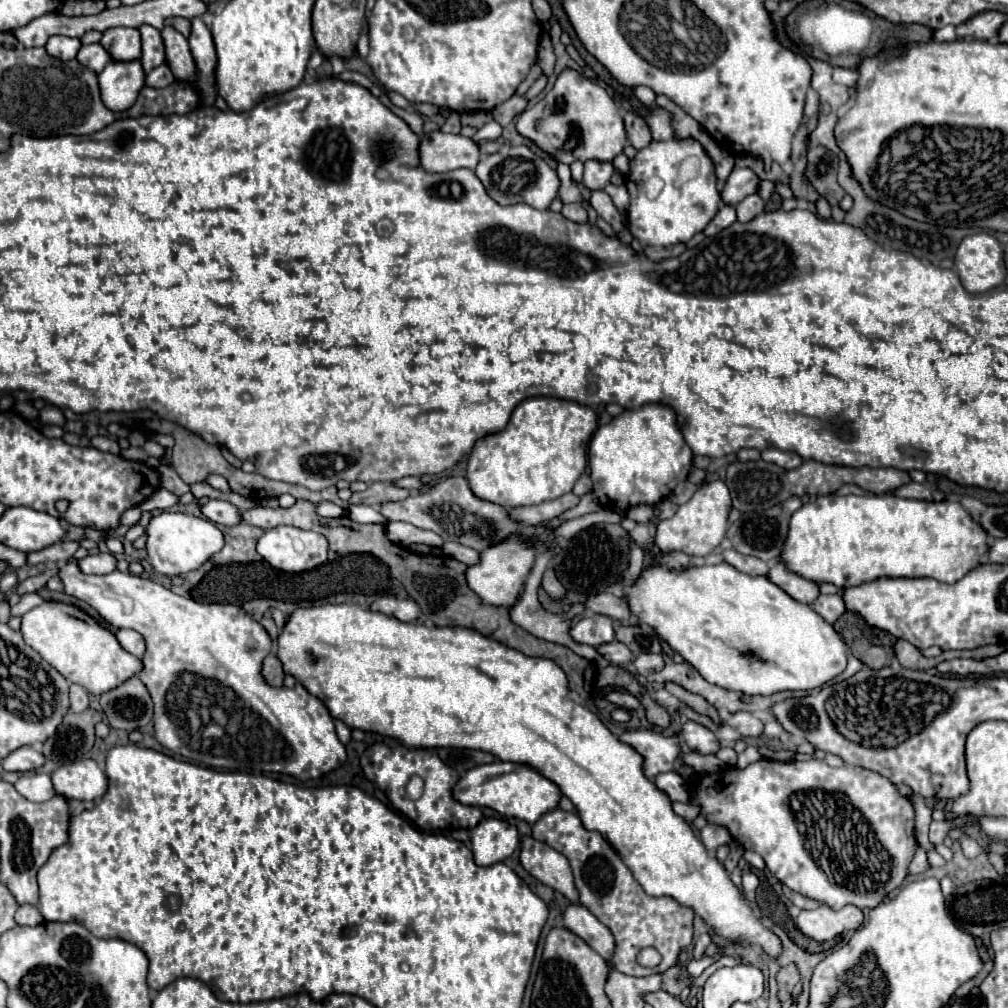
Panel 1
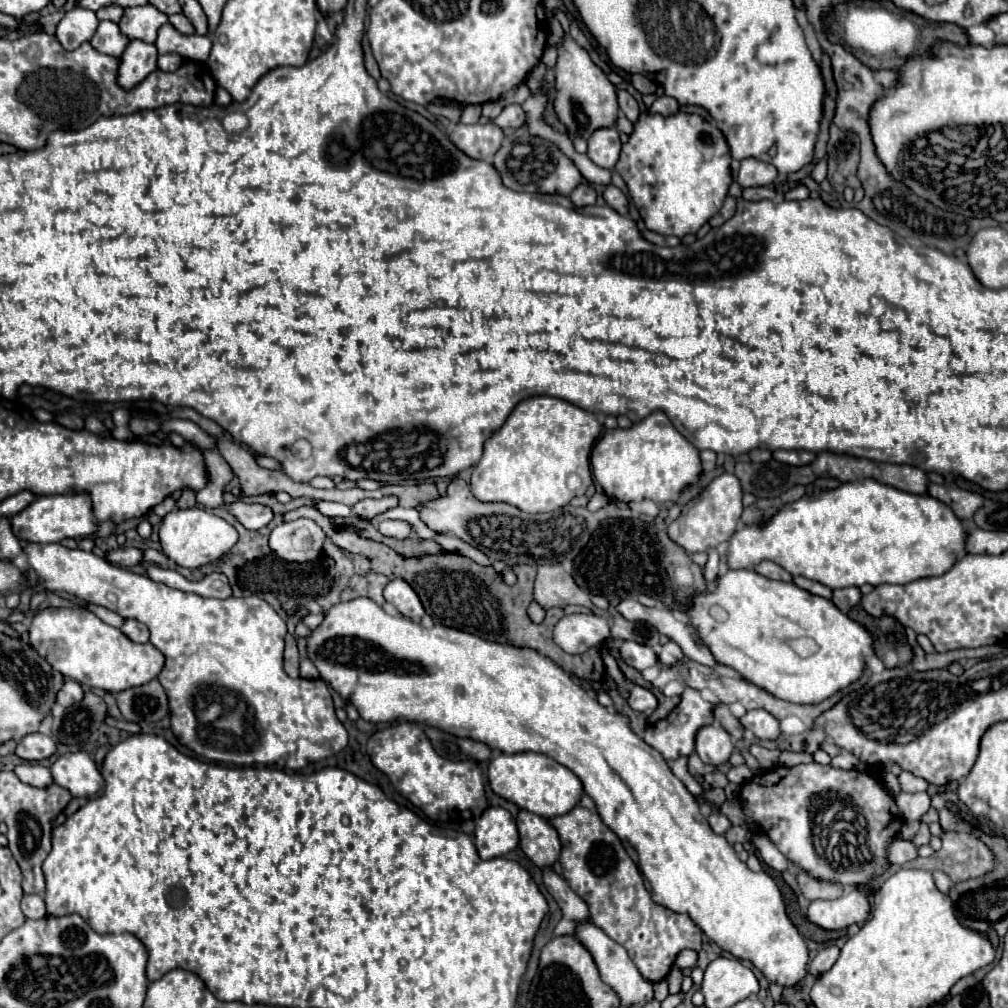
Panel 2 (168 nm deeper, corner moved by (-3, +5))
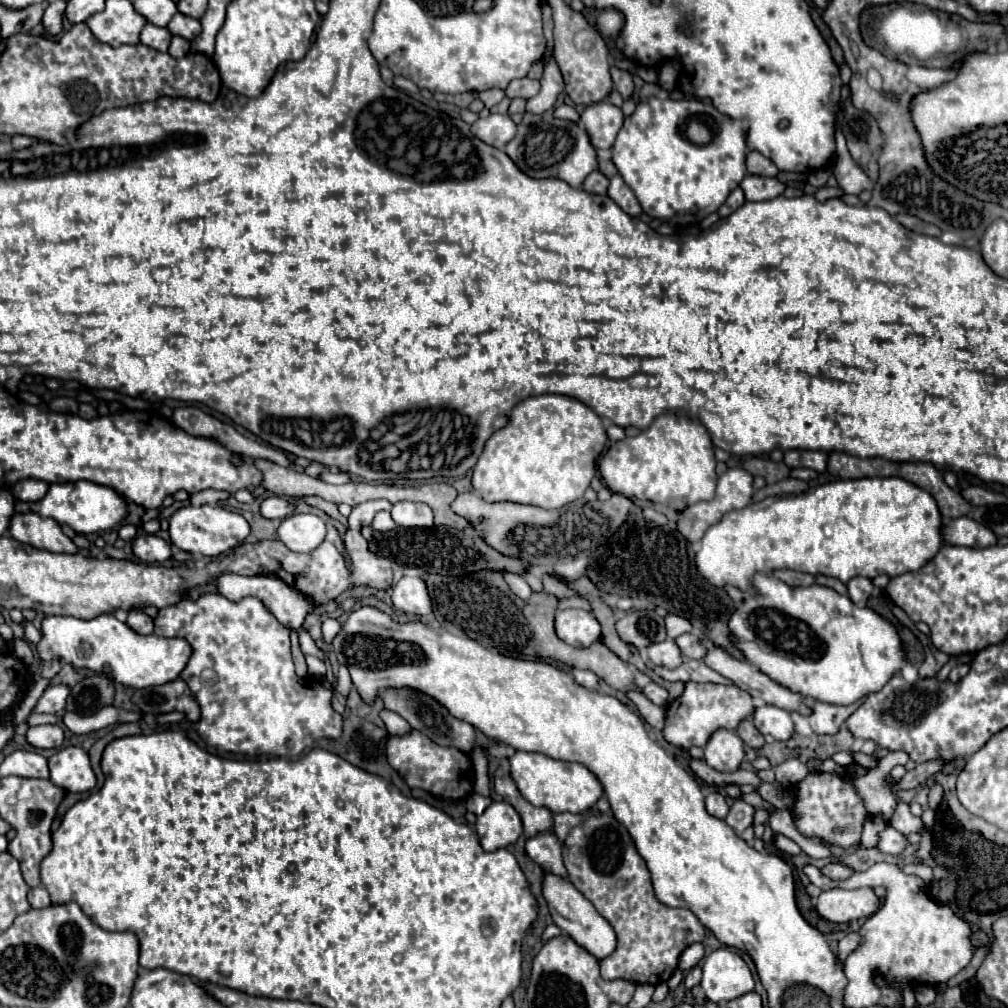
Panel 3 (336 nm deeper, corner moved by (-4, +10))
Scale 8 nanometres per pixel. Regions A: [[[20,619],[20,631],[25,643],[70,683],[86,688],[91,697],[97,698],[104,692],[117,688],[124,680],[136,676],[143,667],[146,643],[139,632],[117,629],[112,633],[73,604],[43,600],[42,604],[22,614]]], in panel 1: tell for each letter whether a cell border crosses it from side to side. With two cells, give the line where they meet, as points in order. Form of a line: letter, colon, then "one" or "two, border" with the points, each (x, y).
A: two, border (115, 633), (114, 635), (118, 643), (141, 659)

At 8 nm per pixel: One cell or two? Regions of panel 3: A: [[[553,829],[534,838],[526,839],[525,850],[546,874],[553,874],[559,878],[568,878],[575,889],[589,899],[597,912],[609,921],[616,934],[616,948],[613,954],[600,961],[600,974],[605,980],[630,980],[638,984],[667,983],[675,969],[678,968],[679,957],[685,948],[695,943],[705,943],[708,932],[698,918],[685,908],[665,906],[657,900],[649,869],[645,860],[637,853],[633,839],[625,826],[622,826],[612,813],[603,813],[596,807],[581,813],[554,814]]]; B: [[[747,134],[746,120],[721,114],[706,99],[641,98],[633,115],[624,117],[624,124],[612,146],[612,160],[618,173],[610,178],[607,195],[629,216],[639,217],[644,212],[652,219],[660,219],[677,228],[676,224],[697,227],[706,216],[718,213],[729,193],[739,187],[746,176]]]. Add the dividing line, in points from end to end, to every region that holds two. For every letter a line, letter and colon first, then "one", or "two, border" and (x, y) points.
A: two, border (551, 831), (561, 847), (563, 864), (568, 877)
B: two, border (618, 172), (626, 185), (634, 193), (642, 211)

